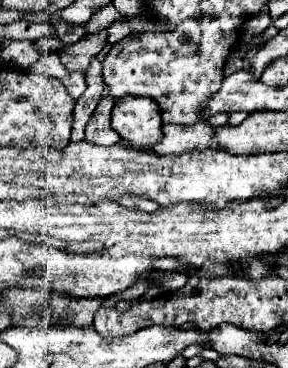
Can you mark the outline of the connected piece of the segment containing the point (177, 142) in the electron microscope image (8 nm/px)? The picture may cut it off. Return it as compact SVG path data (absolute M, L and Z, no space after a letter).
M204 120L196 122L192 126L176 126L176 124L164 124L162 126L162 138L156 142L156 146L144 146L142 150L156 152L156 154L170 154L170 152L188 152L188 150L202 150L208 146L216 146L212 142L214 128L208 126Z

